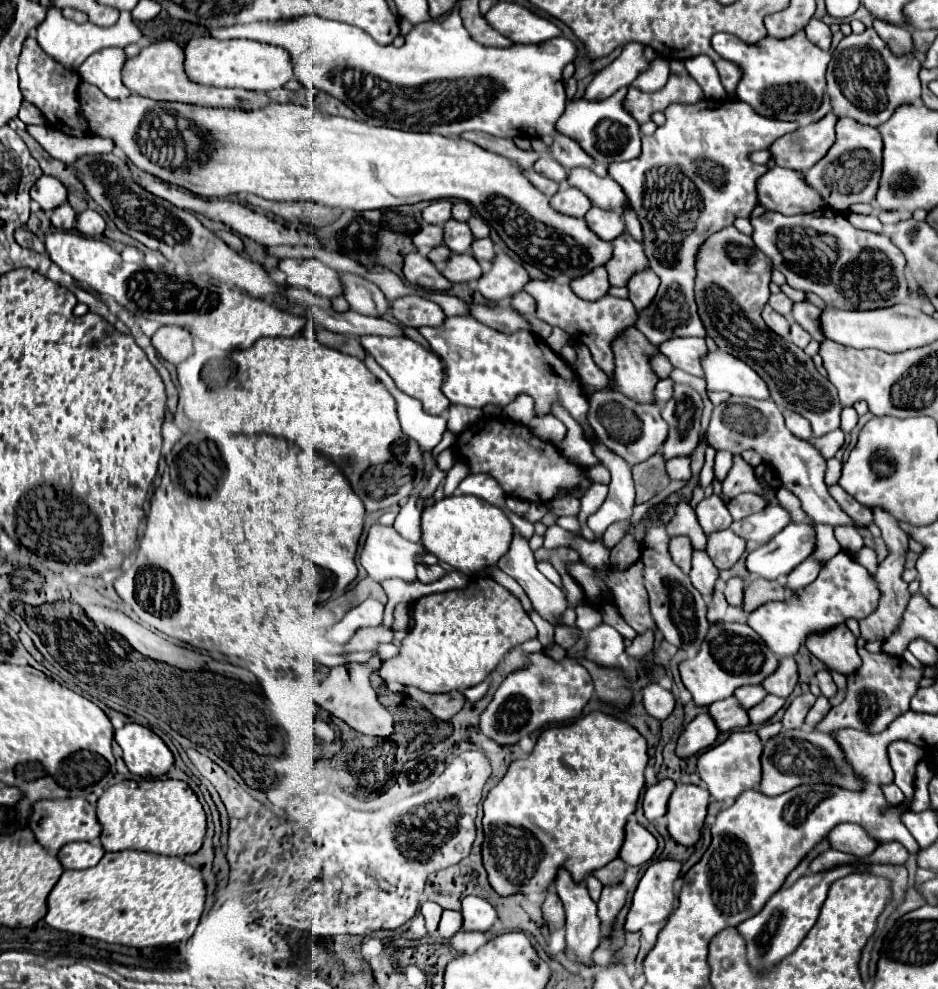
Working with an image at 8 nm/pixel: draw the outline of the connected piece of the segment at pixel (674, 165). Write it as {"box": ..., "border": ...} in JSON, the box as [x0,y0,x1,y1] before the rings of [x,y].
{"box":[608,99,798,345],"border":[[[702,99],[694,105],[670,105],[668,111],[664,111],[666,115],[666,123],[662,127],[656,129],[654,135],[650,137],[644,137],[642,139],[642,155],[638,159],[632,159],[632,161],[618,161],[618,163],[610,163],[608,165],[608,175],[624,189],[632,209],[636,211],[640,223],[642,223],[642,229],[644,229],[644,251],[646,251],[646,257],[650,261],[650,269],[660,277],[660,289],[656,293],[656,297],[652,299],[652,303],[644,309],[644,311],[638,311],[638,319],[636,319],[636,329],[642,331],[646,335],[646,339],[652,343],[652,345],[660,345],[668,339],[674,339],[674,337],[706,337],[706,331],[704,331],[704,325],[698,317],[698,311],[696,311],[696,303],[694,303],[694,255],[700,247],[700,243],[714,231],[720,231],[728,225],[734,223],[736,217],[750,217],[750,211],[758,205],[758,199],[756,199],[756,179],[760,175],[766,173],[766,167],[764,165],[754,165],[748,155],[752,151],[760,151],[760,149],[766,149],[772,145],[772,141],[776,141],[778,137],[786,135],[786,133],[792,133],[798,129],[796,123],[786,123],[786,121],[776,121],[776,119],[766,119],[758,113],[754,113],[754,109],[746,103],[740,103],[736,99],[722,99],[722,101],[714,101],[714,99]]]}

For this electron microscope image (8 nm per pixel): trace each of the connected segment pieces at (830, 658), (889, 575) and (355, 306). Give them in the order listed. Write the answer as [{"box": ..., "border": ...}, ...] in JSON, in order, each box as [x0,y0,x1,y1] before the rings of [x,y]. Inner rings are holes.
[{"box":[806,625,860,675],"border":[[[838,625],[822,635],[810,635],[806,643],[808,651],[818,657],[826,669],[842,675],[852,675],[860,667],[860,655],[856,653],[856,637],[846,625]]]},{"box":[860,507,910,641],"border":[[[878,507],[872,509],[874,511],[874,523],[882,529],[882,539],[888,547],[888,557],[878,565],[878,587],[882,591],[882,599],[880,599],[880,605],[878,609],[868,615],[866,619],[860,621],[860,631],[862,631],[862,639],[866,641],[884,641],[888,639],[892,633],[896,633],[896,629],[900,627],[900,619],[908,607],[908,599],[910,599],[910,593],[908,593],[908,583],[902,579],[902,573],[904,573],[904,565],[906,565],[906,551],[908,551],[908,535],[904,535],[904,531],[898,527],[896,519],[892,515],[888,515],[884,509],[880,511]]]},{"box":[342,273,390,317],"border":[[[342,273],[342,283],[344,297],[350,303],[352,311],[368,317],[384,317],[388,313],[390,305],[384,293],[374,283],[350,273]]]}]

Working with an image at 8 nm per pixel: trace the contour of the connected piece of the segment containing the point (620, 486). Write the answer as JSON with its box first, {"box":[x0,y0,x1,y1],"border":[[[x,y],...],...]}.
{"box":[588,437,634,535],"border":[[[592,437],[590,441],[594,447],[594,455],[598,457],[598,461],[604,467],[608,467],[608,471],[612,475],[606,501],[602,503],[602,507],[594,515],[588,517],[588,527],[592,529],[592,533],[602,535],[610,523],[620,521],[620,519],[628,519],[632,515],[634,481],[632,481],[630,465],[624,463],[624,459],[620,459],[620,455],[616,455],[612,449],[606,449],[604,443],[600,443],[596,437]]]}

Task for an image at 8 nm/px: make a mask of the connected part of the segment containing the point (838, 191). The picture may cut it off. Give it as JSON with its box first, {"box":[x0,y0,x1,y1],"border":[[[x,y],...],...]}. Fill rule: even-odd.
{"box":[804,119,882,213],"border":[[[838,119],[836,123],[836,143],[830,147],[828,155],[820,159],[808,173],[804,181],[822,195],[828,207],[848,213],[854,203],[872,203],[876,197],[876,187],[880,187],[880,167],[882,167],[882,139],[878,129],[856,123],[854,119]]]}

